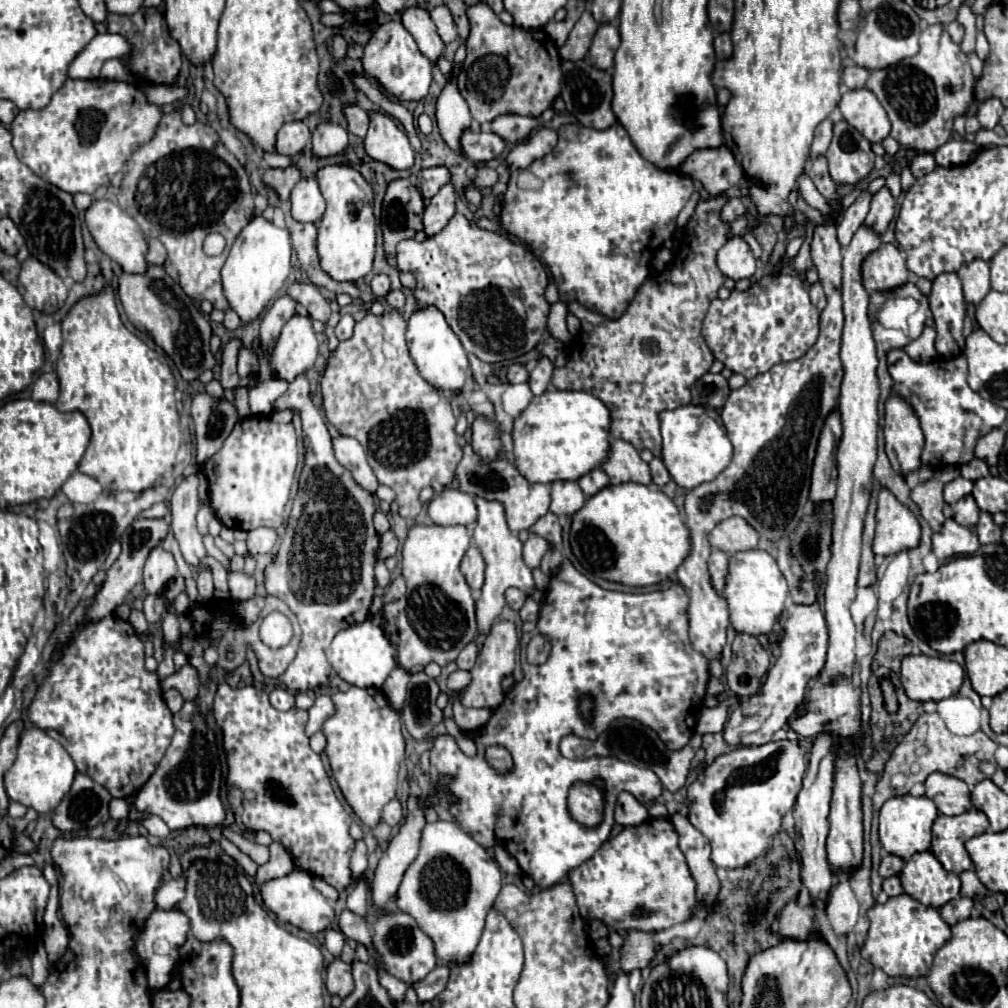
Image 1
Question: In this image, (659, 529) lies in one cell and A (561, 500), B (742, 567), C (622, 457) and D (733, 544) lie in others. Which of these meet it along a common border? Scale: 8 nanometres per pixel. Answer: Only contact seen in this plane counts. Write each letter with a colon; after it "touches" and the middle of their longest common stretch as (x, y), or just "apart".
A: touches (580, 507)
B: apart
C: touches (631, 481)
D: apart

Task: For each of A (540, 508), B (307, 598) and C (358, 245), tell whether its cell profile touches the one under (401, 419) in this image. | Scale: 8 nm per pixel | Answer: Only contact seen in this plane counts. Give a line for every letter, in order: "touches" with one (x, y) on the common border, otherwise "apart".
A: touches (458, 463)
B: touches (326, 420)
C: apart

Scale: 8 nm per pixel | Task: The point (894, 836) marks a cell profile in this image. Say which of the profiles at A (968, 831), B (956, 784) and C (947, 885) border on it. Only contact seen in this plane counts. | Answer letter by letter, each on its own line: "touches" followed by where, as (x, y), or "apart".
A: touches (931, 831)
B: touches (933, 802)
C: touches (916, 853)

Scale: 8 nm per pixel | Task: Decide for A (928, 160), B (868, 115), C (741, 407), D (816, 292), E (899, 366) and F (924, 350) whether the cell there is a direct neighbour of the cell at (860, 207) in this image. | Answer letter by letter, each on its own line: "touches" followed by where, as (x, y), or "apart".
A: apart
B: apart
C: touches (837, 238)
D: apart
E: apart
F: apart

